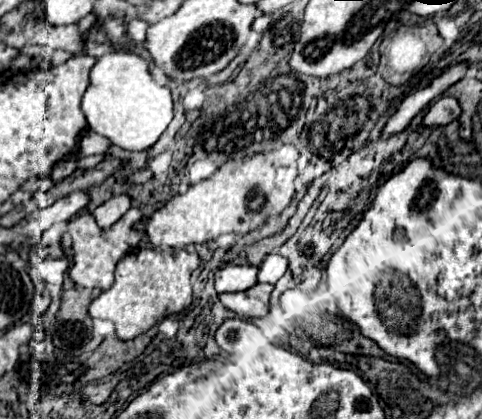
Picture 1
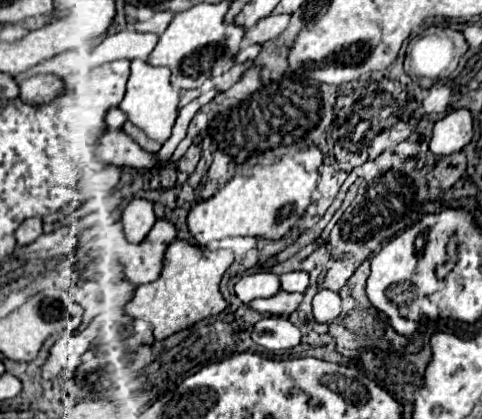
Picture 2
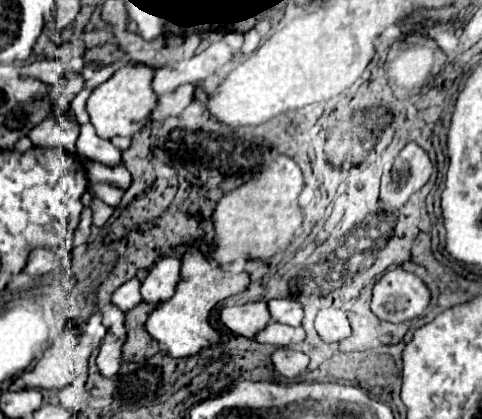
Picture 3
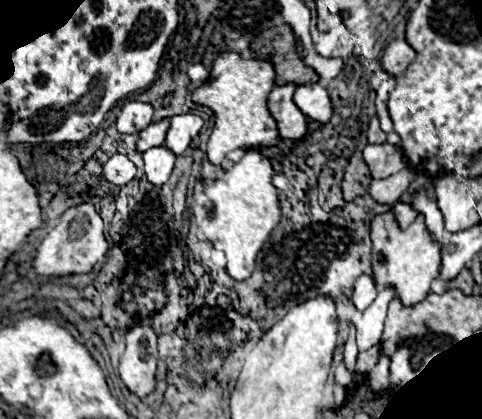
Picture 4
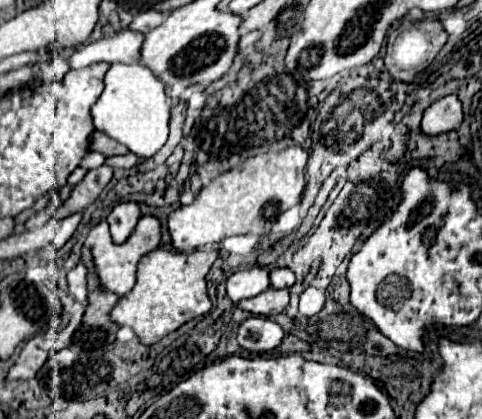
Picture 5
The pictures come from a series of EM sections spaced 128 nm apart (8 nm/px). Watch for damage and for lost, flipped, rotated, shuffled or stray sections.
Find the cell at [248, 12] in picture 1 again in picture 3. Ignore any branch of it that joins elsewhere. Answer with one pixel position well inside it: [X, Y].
[121, 106]

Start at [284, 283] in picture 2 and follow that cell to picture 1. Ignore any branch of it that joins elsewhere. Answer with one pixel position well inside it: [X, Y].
[274, 269]

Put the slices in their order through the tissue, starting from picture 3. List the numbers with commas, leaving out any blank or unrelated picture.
3, 4, 2, 5, 1

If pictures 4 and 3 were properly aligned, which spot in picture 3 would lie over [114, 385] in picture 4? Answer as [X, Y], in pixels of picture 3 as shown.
[453, 152]

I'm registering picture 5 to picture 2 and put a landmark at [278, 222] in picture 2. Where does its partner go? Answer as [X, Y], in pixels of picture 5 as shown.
[262, 224]

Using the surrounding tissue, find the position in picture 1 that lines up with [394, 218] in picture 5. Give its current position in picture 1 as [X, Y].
[381, 225]

